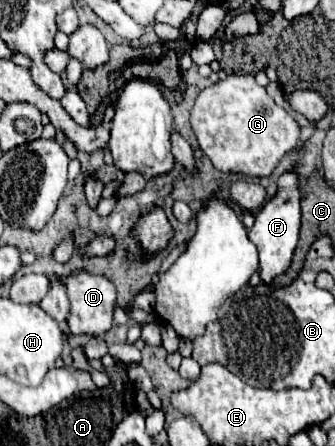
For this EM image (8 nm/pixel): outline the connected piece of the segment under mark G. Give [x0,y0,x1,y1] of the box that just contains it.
[191,75,301,177]

